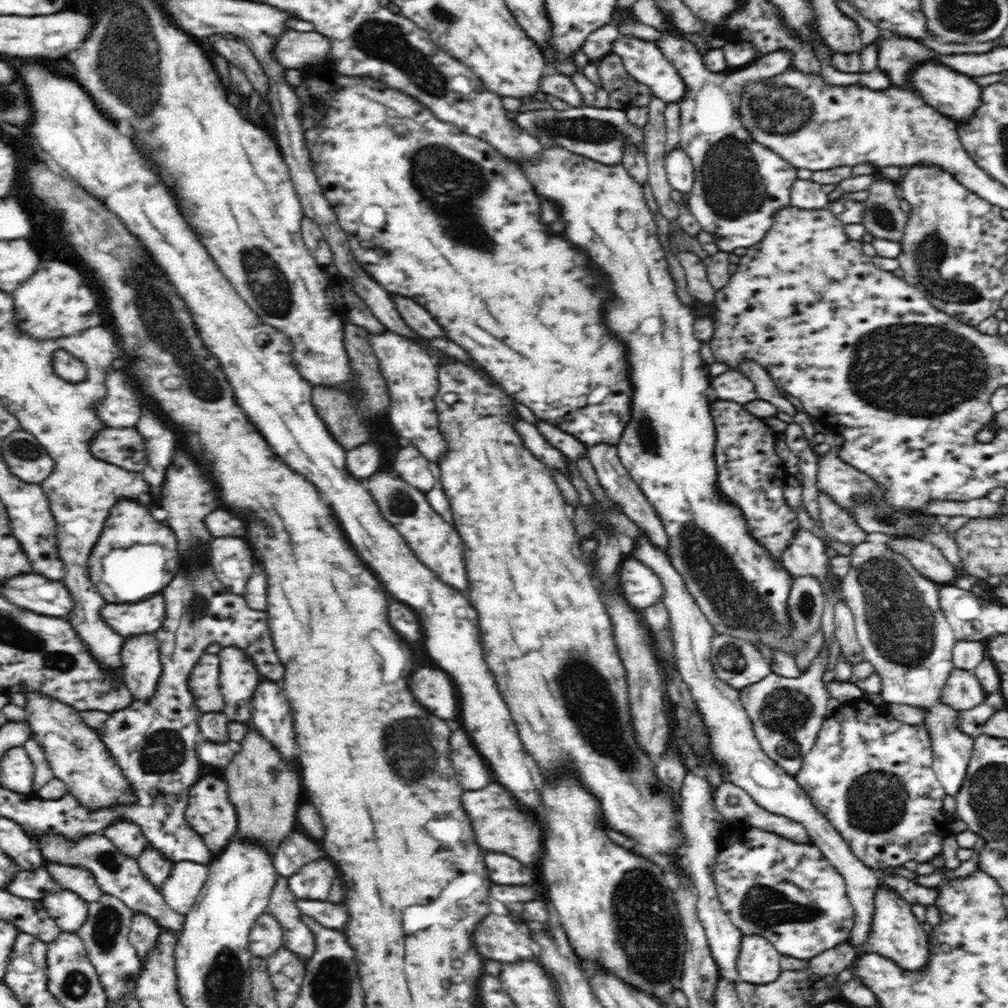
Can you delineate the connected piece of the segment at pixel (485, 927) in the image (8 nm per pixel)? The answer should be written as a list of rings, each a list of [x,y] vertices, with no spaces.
[[[488,914],[474,930],[474,944],[484,958],[512,962],[530,960],[537,952],[527,925],[518,925],[510,916]]]

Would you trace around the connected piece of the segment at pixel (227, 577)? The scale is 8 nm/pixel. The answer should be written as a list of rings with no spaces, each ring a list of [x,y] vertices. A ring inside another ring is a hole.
[[[214,538],[208,545],[208,563],[216,573],[216,578],[230,593],[244,595],[254,566],[254,554],[250,546],[240,538]]]

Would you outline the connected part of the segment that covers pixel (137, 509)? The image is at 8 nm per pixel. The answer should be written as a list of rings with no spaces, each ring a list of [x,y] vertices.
[[[128,498],[118,499],[118,504],[112,508],[112,512],[109,512],[110,518],[106,520],[106,526],[100,533],[98,538],[98,546],[94,546],[94,554],[90,556],[90,578],[94,584],[100,584],[102,580],[102,559],[104,554],[112,548],[110,544],[114,544],[114,548],[130,548],[135,544],[160,544],[166,548],[166,552],[172,552],[172,550],[178,551],[178,539],[176,538],[174,531],[166,525],[164,522],[158,521],[152,517],[150,510],[146,506],[142,506],[140,502],[136,500],[128,500]]]

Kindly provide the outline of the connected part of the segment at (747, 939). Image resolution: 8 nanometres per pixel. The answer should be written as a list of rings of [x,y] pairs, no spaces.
[[[743,935],[737,962],[739,977],[750,984],[774,982],[782,971],[781,955],[764,936]]]

